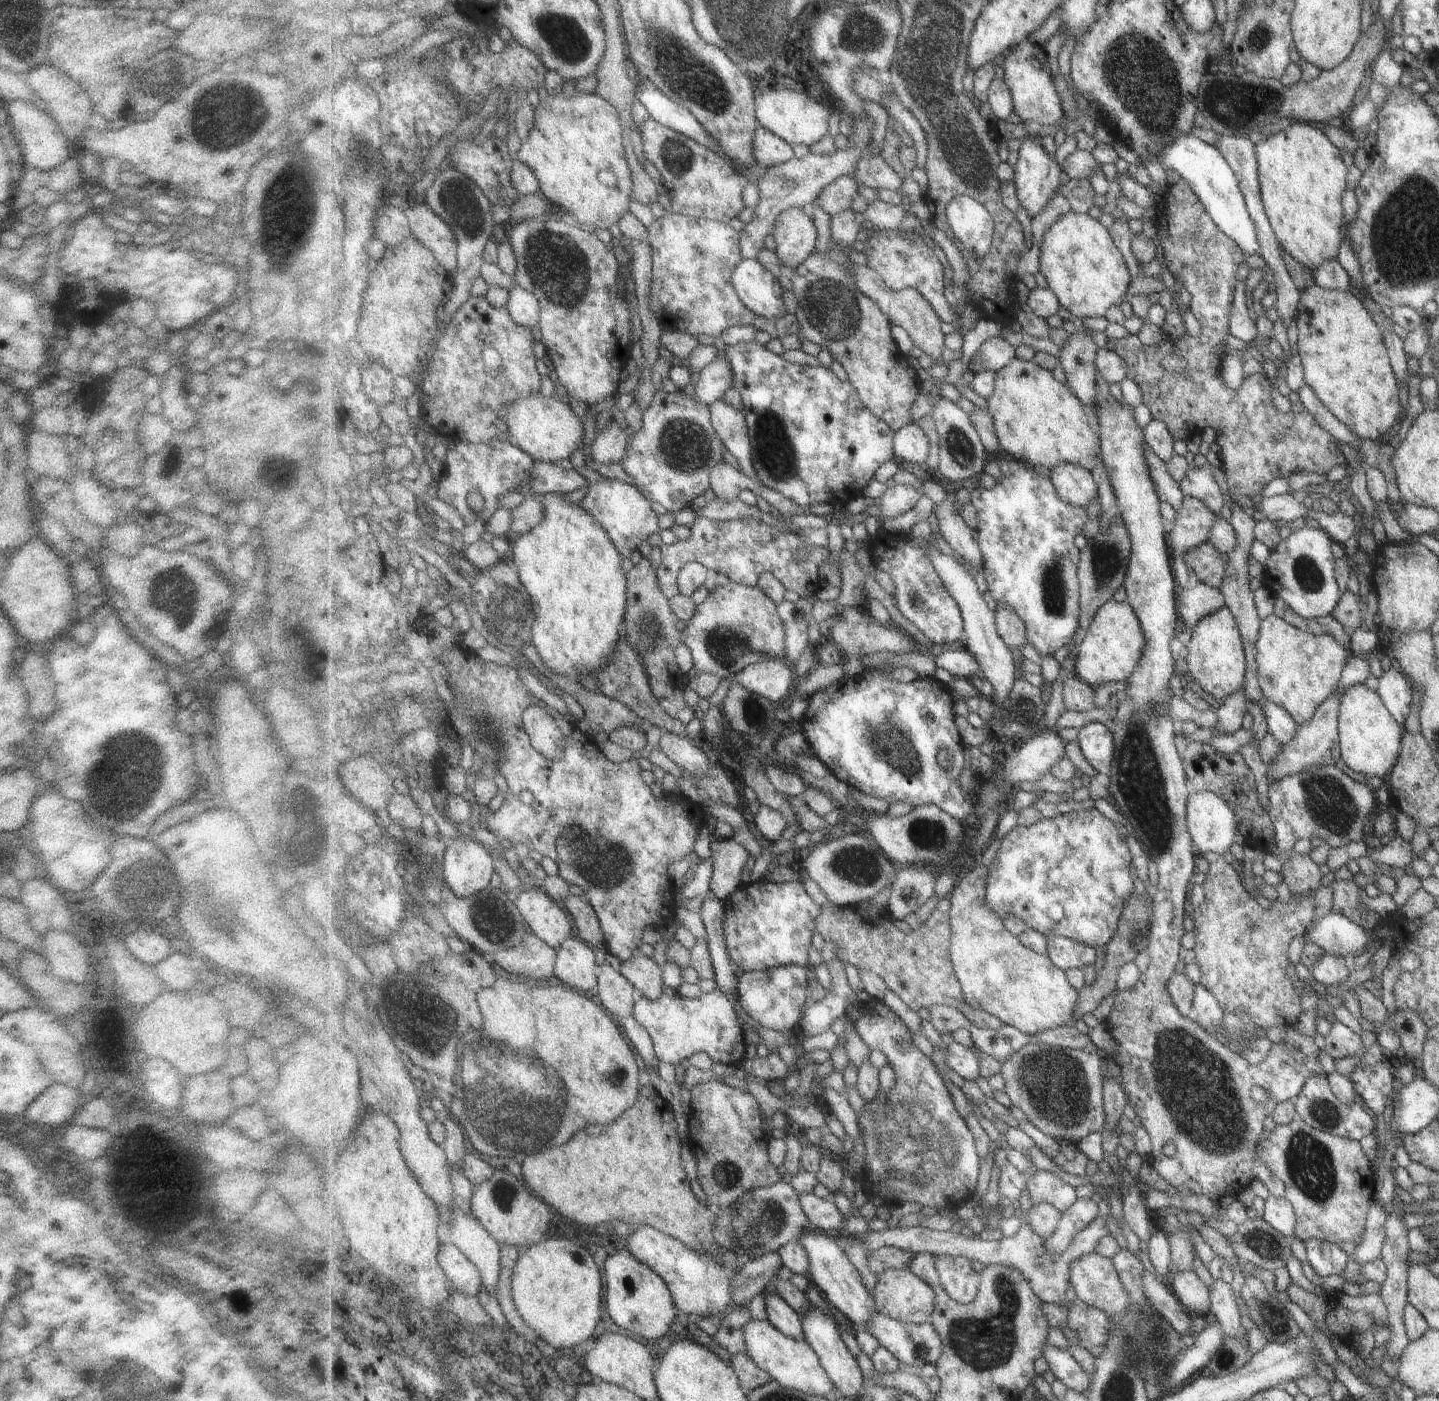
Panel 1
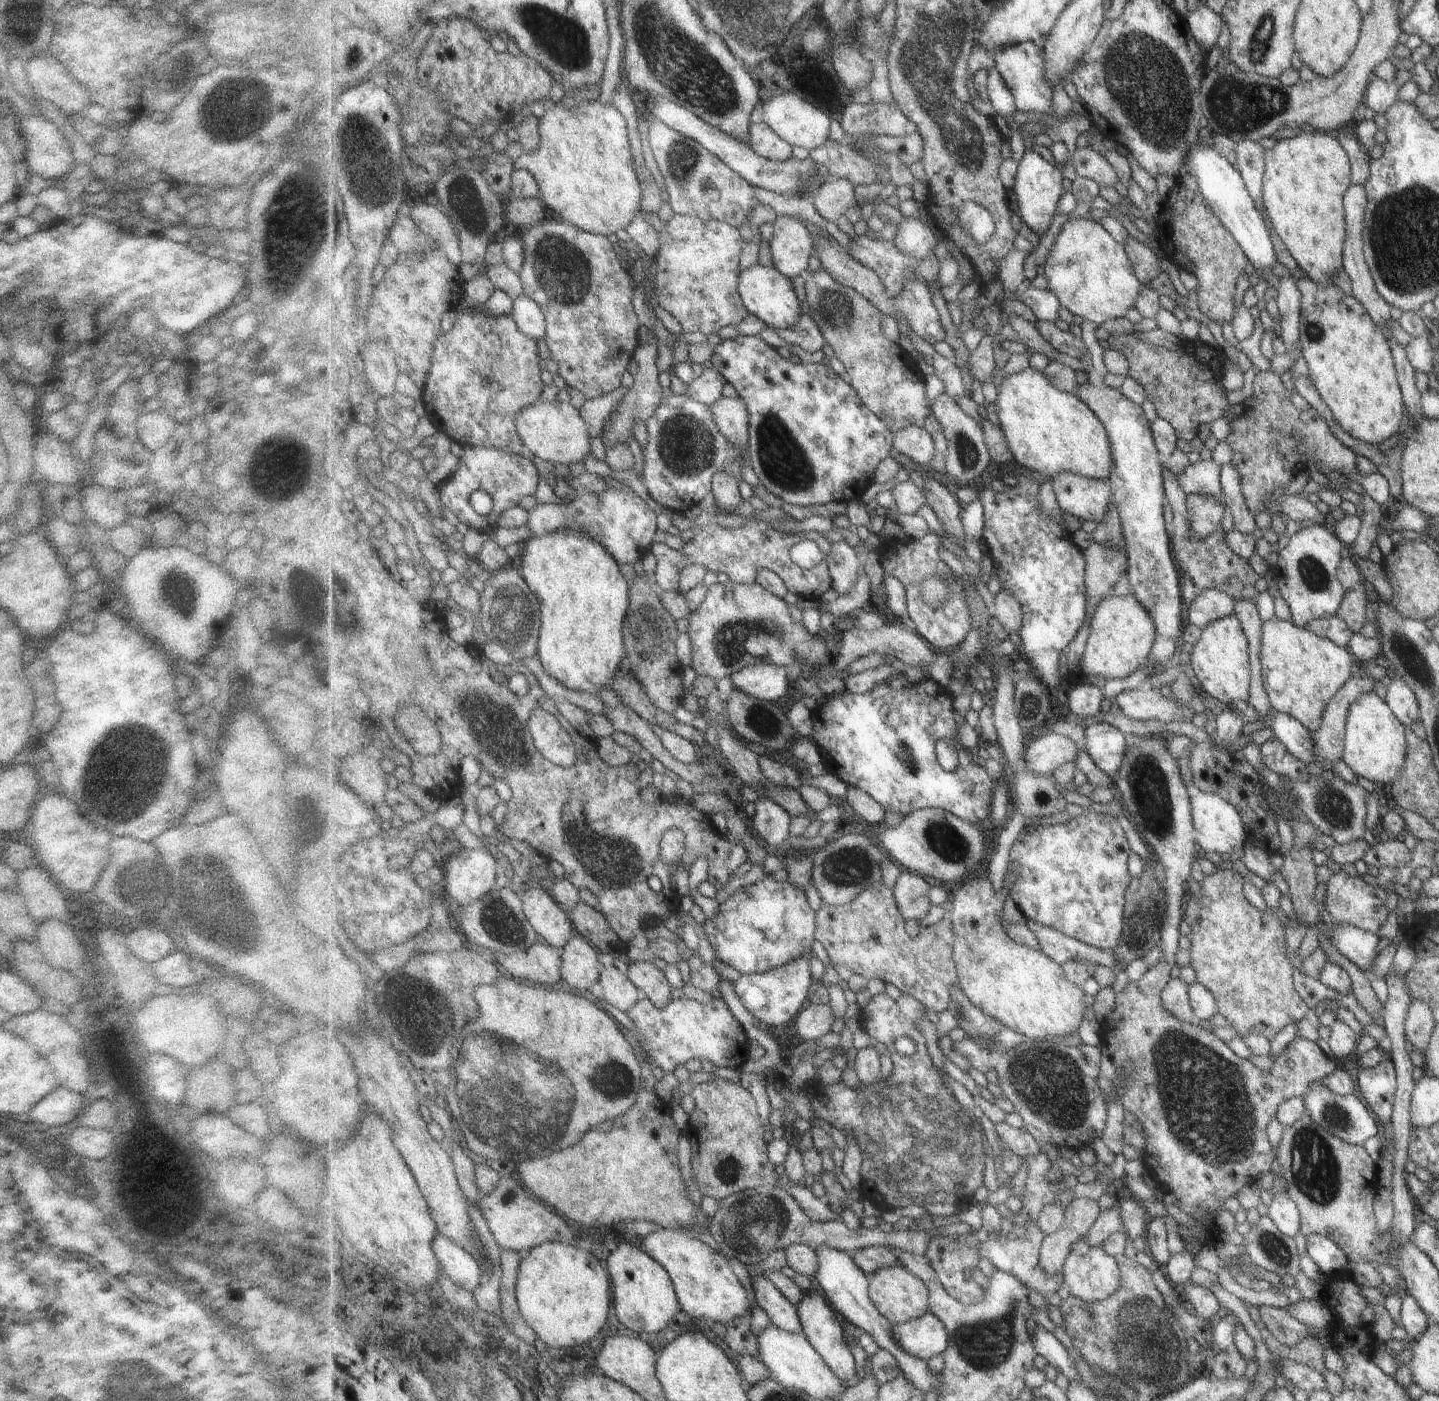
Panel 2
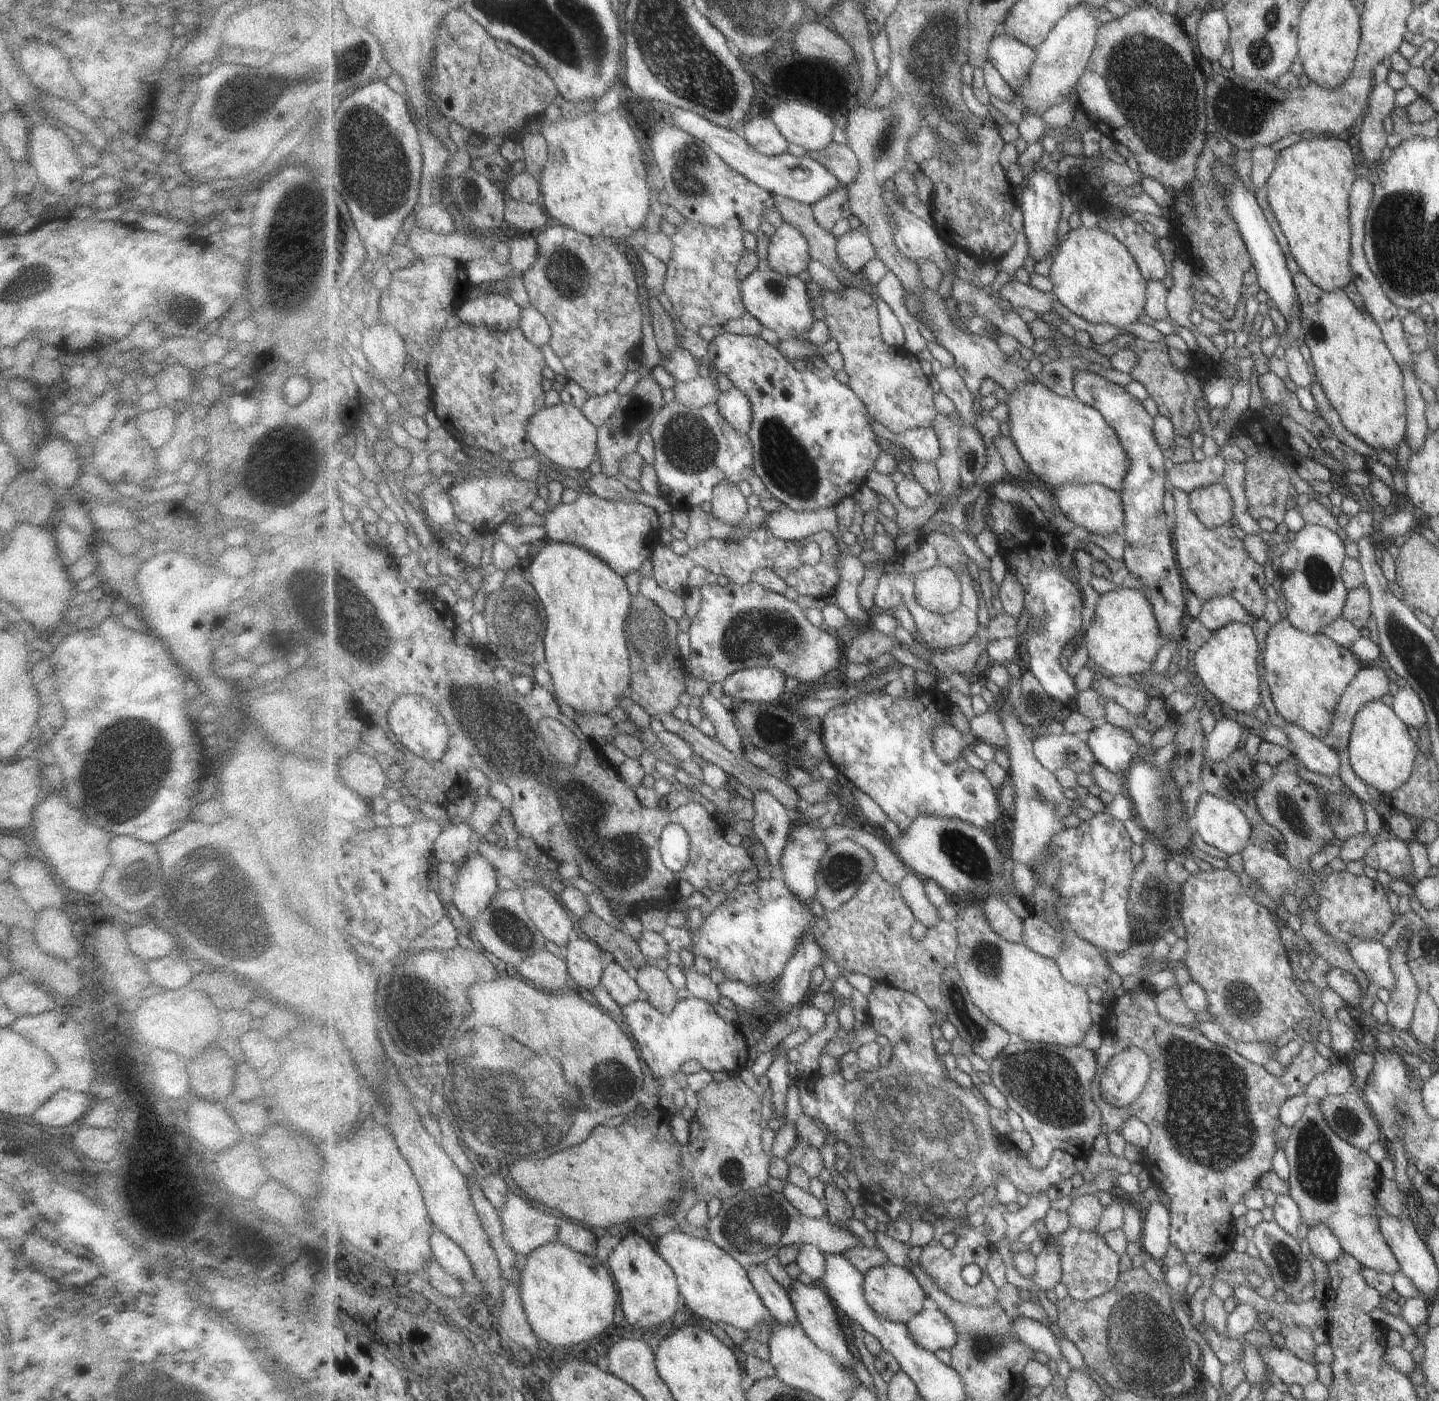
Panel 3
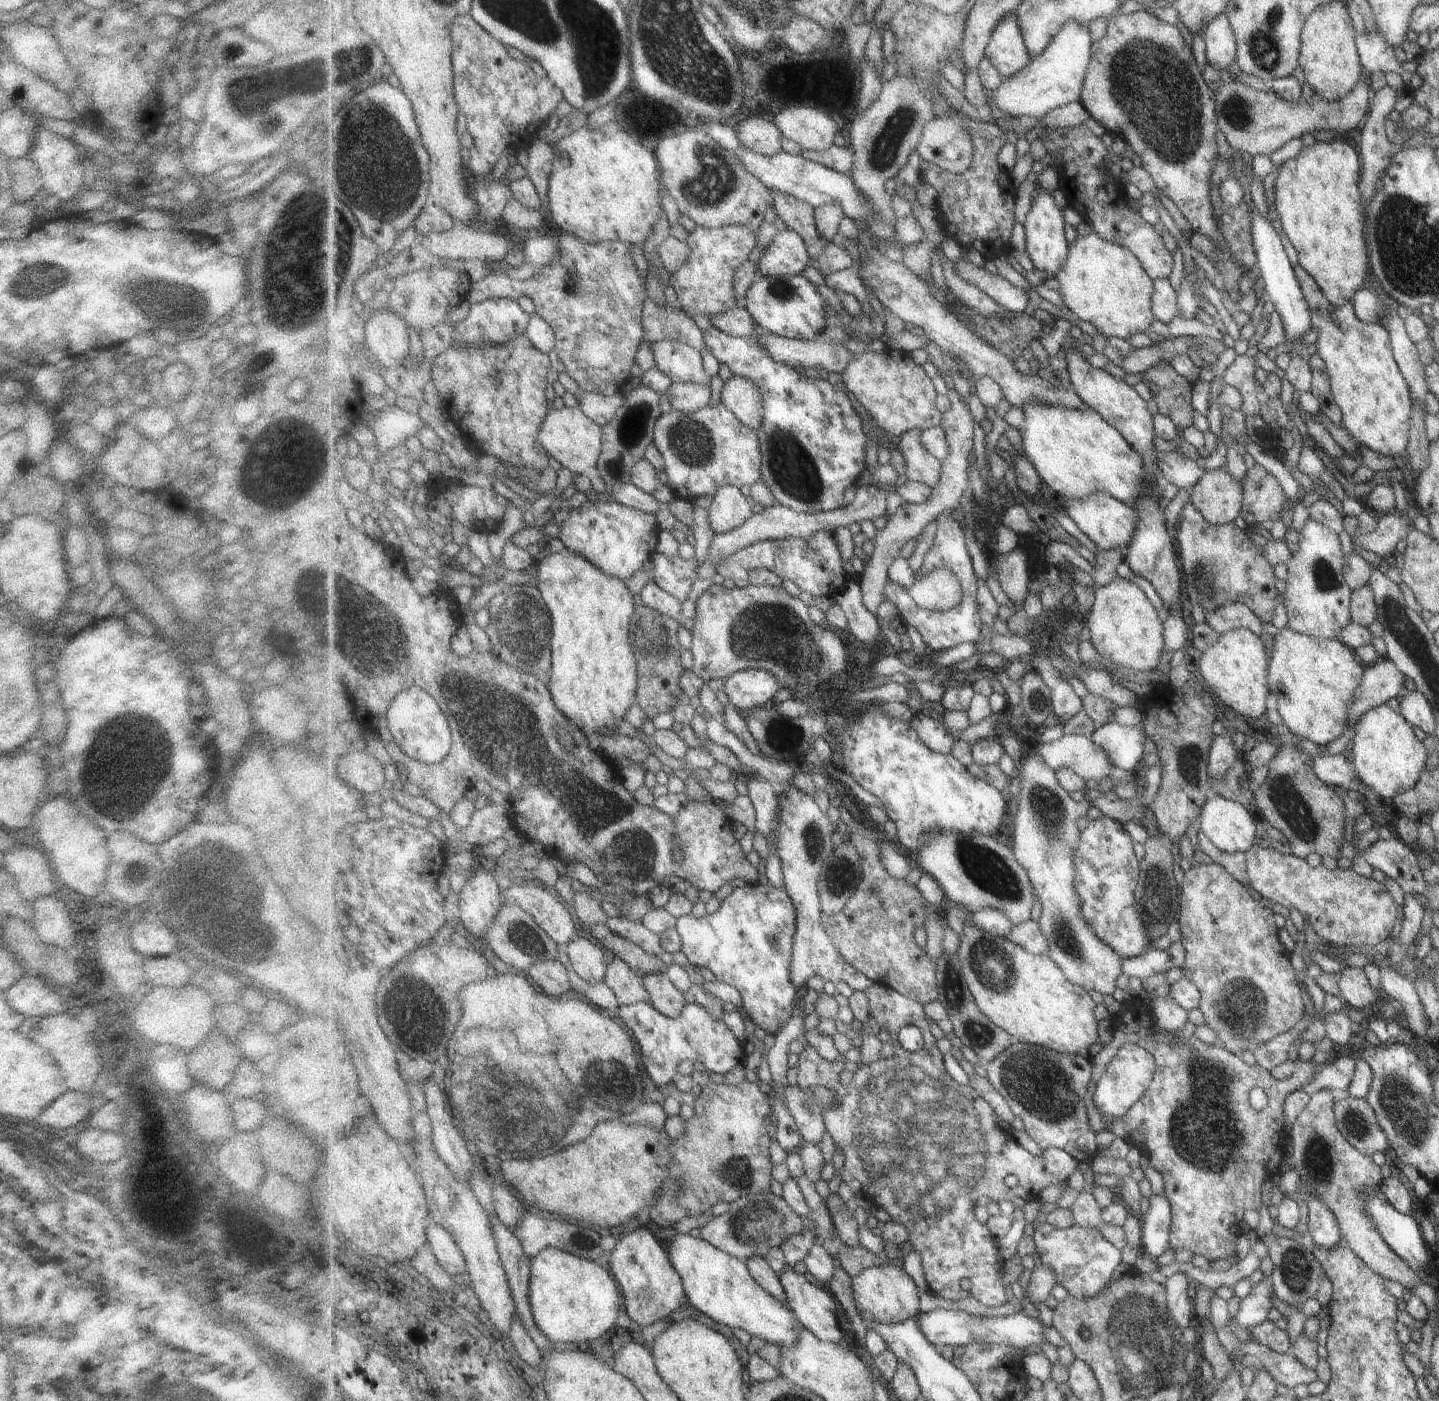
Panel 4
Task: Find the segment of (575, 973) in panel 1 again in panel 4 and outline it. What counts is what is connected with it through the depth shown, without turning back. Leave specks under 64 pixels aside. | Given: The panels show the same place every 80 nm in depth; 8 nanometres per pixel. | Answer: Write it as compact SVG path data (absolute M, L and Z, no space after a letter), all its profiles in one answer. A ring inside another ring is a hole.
M579 937L564 947L564 951L575 972L584 981L595 984L604 980L608 964L605 964L605 954L597 944Z

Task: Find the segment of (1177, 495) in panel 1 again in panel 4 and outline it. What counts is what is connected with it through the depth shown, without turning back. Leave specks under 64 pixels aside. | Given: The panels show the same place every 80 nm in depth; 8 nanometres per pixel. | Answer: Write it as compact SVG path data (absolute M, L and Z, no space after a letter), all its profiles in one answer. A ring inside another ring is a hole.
M1189 501L1180 512L1182 521L1174 531L1182 562L1182 604L1198 604L1205 613L1217 610L1227 603L1245 604L1262 623L1269 622L1277 592L1273 588L1271 563L1260 553L1260 548L1235 523L1210 523Z

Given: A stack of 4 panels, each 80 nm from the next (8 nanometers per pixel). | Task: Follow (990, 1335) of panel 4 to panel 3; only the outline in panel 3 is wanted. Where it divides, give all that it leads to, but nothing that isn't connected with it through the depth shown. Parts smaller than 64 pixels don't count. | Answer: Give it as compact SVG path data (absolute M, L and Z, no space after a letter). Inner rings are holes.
M927 1307L906 1325L914 1339L927 1350L951 1350L959 1342L960 1330L954 1320L939 1307ZM1017 1317L1012 1322L1012 1338L1030 1346L1034 1351L1043 1351L1058 1363L1063 1356L1056 1335L1048 1326L1028 1317Z

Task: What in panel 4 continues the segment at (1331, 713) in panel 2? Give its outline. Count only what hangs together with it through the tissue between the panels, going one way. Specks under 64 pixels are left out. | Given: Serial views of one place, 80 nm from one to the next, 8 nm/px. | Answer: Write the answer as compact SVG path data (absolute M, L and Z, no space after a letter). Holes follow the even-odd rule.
M1379 658L1364 666L1359 686L1353 691L1350 706L1347 709L1346 730L1362 713L1371 707L1384 704L1389 698L1398 698L1404 691L1405 676L1399 672L1387 658Z

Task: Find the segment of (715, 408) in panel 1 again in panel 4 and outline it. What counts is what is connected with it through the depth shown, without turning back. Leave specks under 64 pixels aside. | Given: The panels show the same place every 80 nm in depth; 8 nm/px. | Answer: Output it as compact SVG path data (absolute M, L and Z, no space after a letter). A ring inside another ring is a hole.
M732 375L723 385L721 403L747 426L759 429L764 419L764 398L750 378Z

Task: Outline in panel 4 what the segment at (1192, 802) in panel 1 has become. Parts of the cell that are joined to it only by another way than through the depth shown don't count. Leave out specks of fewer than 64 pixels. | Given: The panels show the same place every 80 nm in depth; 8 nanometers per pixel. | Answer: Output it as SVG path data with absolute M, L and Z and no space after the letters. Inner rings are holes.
M1214 795L1200 814L1200 830L1221 850L1244 853L1255 844L1255 817L1239 803Z

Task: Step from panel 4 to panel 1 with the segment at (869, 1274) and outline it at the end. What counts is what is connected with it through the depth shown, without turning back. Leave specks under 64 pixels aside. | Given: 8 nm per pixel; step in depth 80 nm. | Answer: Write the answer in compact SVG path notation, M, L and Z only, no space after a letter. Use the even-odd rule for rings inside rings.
M894 1268L878 1275L872 1295L879 1313L906 1323L921 1324L930 1320L935 1304L934 1287L913 1274L910 1268Z

